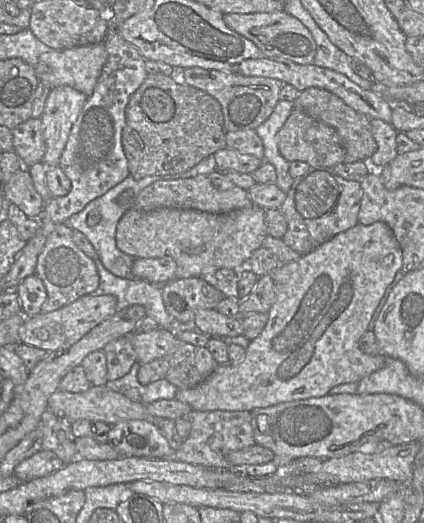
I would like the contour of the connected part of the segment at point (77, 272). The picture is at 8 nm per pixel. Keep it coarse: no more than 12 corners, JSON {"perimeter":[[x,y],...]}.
{"perimeter":[[67,223],[48,235],[35,274],[47,290],[44,313],[99,285],[94,261]]}

